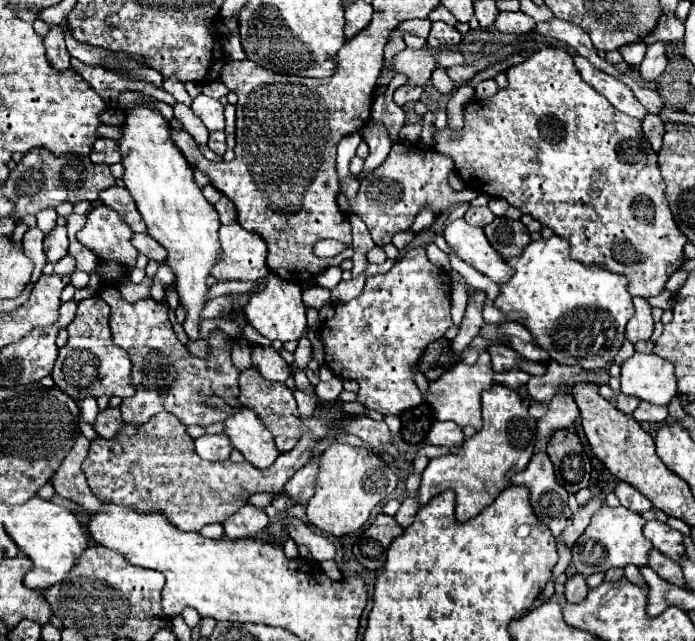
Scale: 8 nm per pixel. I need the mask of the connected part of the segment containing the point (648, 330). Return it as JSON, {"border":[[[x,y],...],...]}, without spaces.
{"border":[[[633,298],[635,304],[635,316],[629,320],[625,338],[629,342],[639,342],[639,340],[649,340],[653,334],[653,318],[651,318],[651,306],[645,298]]]}

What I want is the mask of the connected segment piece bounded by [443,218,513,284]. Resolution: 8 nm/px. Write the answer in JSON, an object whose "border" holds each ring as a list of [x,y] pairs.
{"border":[[[461,218],[451,222],[445,228],[443,236],[461,260],[465,260],[481,274],[489,276],[493,282],[503,284],[513,276],[513,268],[509,268],[503,256],[499,256],[499,252],[495,252],[495,248],[489,244],[483,228],[469,226]]]}

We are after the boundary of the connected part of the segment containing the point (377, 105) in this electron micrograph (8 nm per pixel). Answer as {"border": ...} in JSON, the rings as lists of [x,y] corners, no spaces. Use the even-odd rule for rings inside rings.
{"border":[[[397,74],[393,77],[390,84],[387,87],[381,101],[378,101],[378,97],[374,100],[372,105],[371,119],[375,122],[385,126],[389,132],[393,143],[399,141],[399,132],[405,124],[405,114],[402,107],[396,105],[393,101],[393,94],[395,90],[407,83],[407,78],[403,74]]]}

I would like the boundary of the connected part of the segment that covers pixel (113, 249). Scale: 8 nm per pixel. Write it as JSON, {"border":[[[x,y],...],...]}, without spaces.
{"border":[[[103,204],[93,206],[87,212],[87,222],[77,232],[77,240],[99,260],[123,264],[129,272],[135,268],[135,260],[139,254],[131,246],[131,236],[131,228],[119,218],[119,214]]]}

